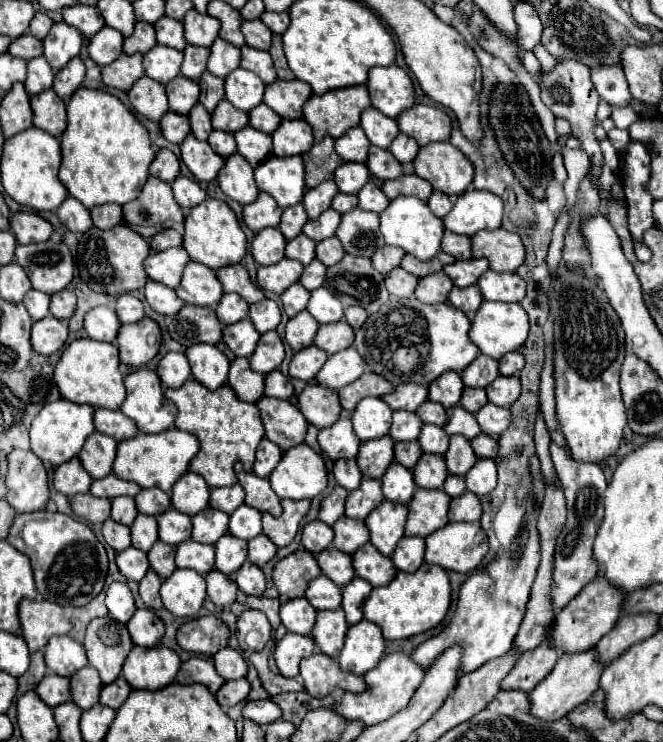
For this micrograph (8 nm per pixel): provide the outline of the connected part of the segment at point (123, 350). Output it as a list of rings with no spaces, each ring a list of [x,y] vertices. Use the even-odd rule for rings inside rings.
[[[151,319],[121,325],[119,337],[117,337],[121,363],[131,367],[141,367],[147,361],[151,361],[159,351],[159,345],[153,345],[153,347],[147,345],[147,335],[153,331],[159,335],[159,325]]]

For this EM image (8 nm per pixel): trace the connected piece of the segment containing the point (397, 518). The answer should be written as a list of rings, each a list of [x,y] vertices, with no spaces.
[[[383,501],[365,519],[365,523],[371,531],[371,543],[383,555],[389,557],[395,551],[397,541],[405,535],[405,521],[407,521],[407,507],[405,505]]]

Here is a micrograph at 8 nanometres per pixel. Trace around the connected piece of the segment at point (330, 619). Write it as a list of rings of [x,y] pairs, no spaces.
[[[341,607],[335,611],[317,611],[317,621],[311,637],[315,639],[315,645],[321,653],[337,659],[343,649],[347,629],[349,625],[345,621],[345,613],[341,613]]]

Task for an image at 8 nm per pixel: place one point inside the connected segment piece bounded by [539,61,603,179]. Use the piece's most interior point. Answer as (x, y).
(567, 90)

